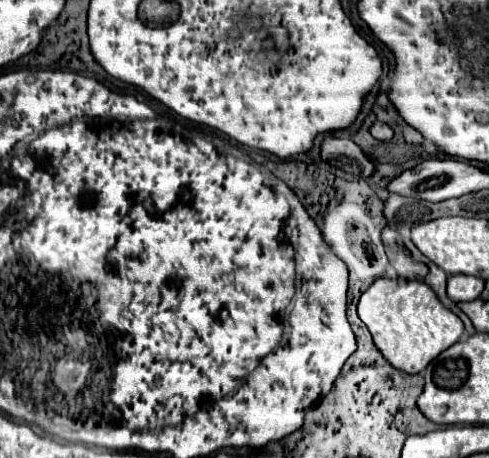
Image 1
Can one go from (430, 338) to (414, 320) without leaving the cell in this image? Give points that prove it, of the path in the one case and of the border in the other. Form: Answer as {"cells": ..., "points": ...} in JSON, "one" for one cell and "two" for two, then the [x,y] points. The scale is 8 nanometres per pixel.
{"cells":"one","points":[[424,328]]}

